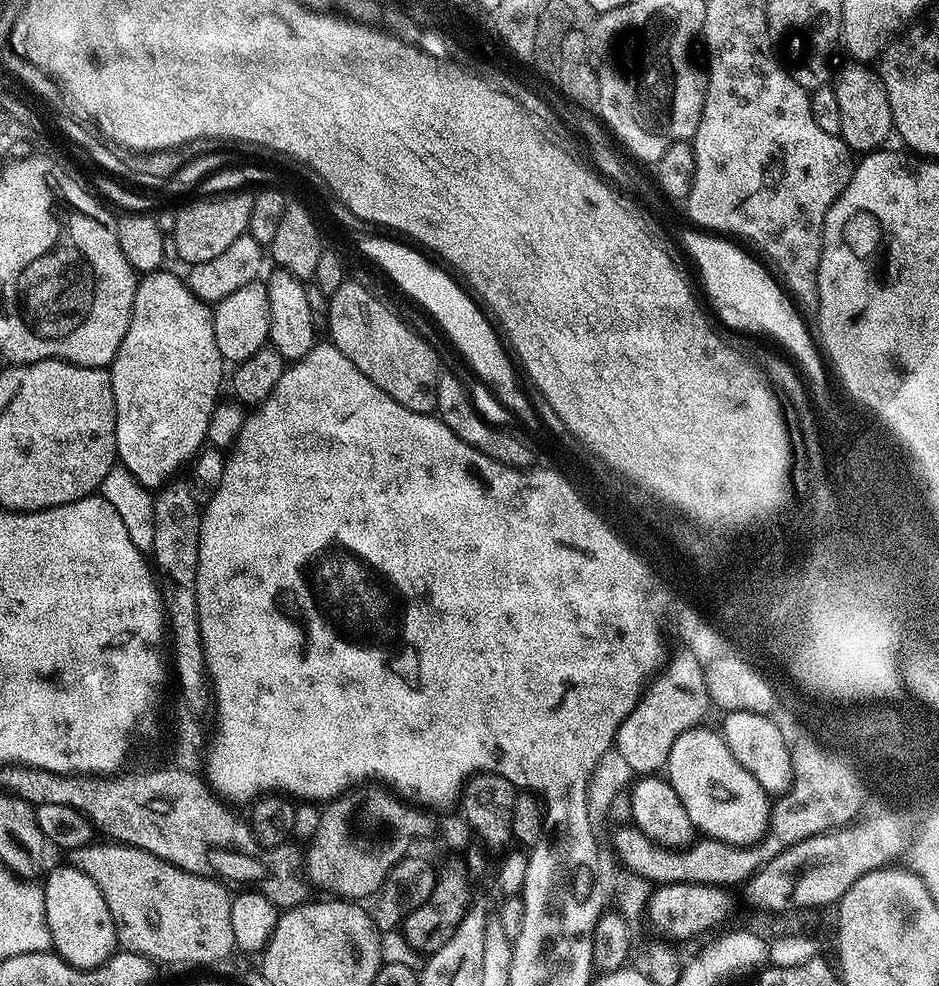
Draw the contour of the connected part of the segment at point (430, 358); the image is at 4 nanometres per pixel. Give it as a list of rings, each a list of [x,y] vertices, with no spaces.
[[[345,282],[342,286],[338,286],[336,293],[327,301],[326,318],[328,318],[328,332],[332,335],[330,343],[344,355],[344,359],[358,366],[360,375],[365,376],[368,383],[390,394],[390,398],[406,406],[406,410],[435,413],[438,398],[436,387],[442,371],[440,360],[436,357],[435,350],[418,333],[411,332],[378,297],[371,296],[360,284]]]

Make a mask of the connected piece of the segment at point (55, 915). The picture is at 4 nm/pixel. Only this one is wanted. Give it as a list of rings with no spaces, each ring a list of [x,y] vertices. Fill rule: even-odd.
[[[63,867],[54,869],[48,881],[42,884],[52,948],[70,966],[96,968],[99,964],[105,964],[117,951],[116,923],[106,906],[106,898],[102,898],[102,890],[94,886],[91,878],[77,868]]]

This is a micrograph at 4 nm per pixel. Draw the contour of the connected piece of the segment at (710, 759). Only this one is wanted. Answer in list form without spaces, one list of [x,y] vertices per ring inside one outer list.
[[[697,726],[678,737],[670,750],[666,779],[686,806],[697,833],[705,832],[705,837],[733,846],[751,846],[763,840],[768,831],[770,797],[730,754],[719,731],[707,732],[704,726]]]

